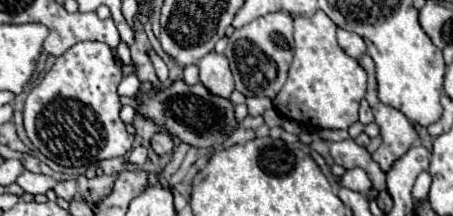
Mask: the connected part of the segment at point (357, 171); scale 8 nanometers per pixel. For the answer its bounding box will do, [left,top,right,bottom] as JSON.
[340,168,372,194]

